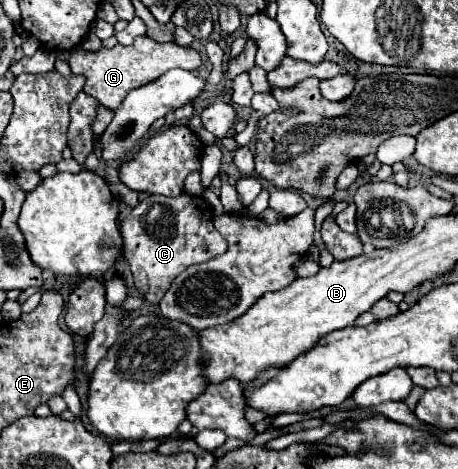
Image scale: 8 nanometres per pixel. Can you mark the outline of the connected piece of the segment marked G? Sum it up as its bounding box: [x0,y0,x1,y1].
[69,36,201,110]

